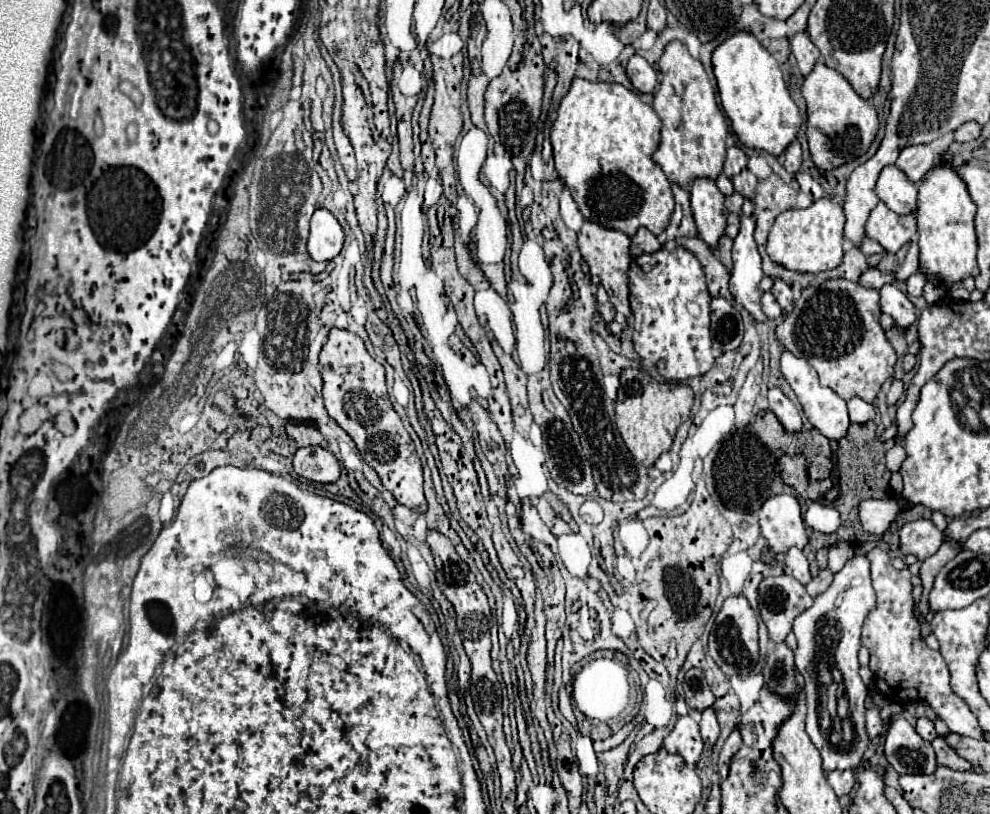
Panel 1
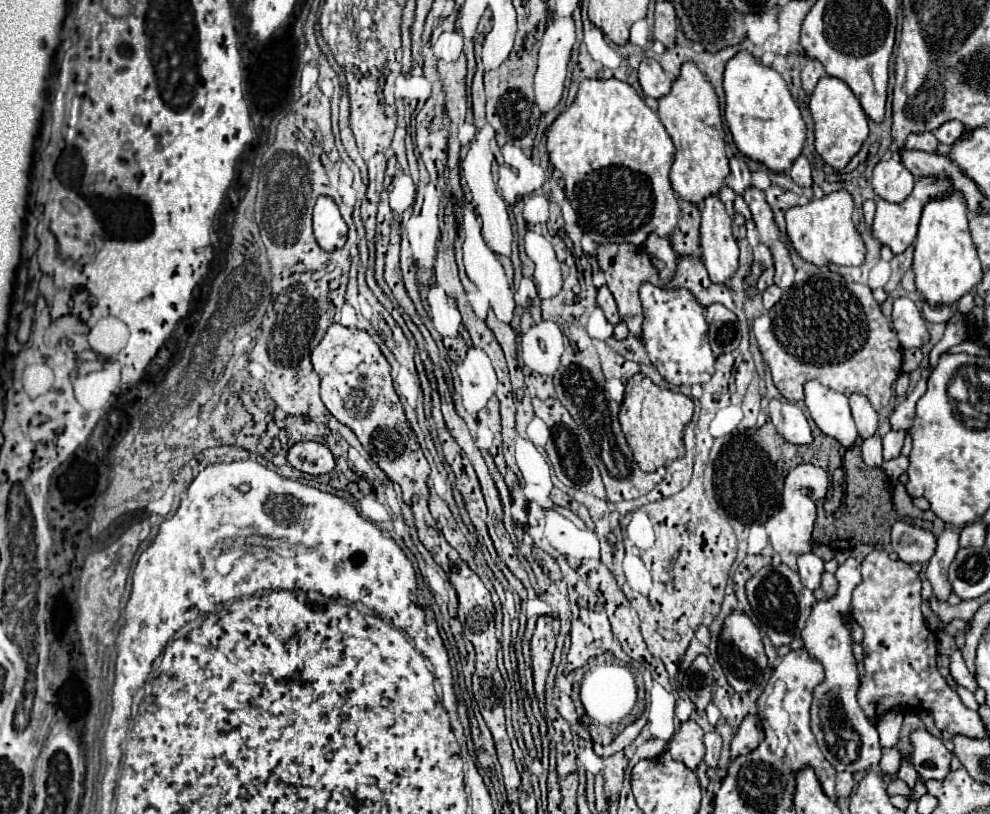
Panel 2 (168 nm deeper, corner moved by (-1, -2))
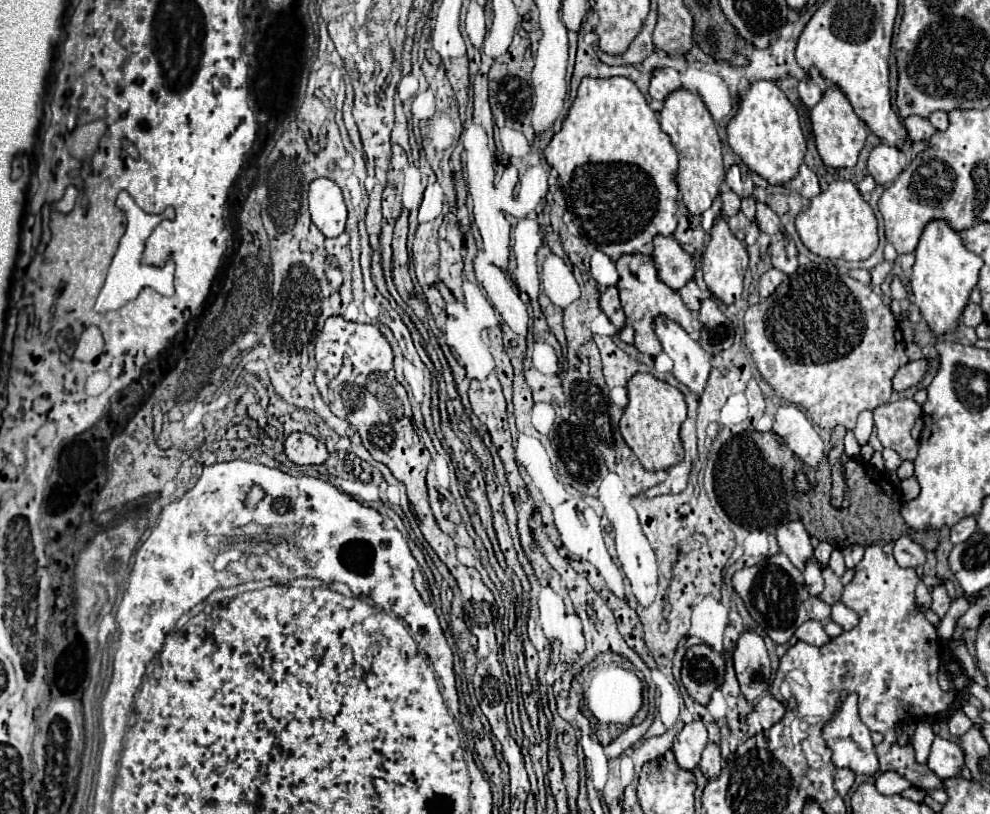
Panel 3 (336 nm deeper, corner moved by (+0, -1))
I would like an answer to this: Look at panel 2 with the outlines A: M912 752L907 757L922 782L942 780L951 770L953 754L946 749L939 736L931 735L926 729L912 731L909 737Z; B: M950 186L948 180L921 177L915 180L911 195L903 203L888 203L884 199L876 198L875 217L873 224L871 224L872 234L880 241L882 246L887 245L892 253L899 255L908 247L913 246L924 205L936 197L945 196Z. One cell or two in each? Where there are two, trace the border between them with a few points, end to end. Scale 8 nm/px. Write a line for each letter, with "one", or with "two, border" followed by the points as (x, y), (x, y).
A: one
B: one

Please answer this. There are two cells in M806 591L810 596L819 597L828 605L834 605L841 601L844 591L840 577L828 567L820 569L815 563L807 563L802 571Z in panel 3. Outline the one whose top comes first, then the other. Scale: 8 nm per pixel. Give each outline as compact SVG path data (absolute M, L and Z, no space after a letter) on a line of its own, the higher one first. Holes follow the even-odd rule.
M807 563L802 571L805 581L806 591L810 596L819 597L824 590L824 580L822 569L815 563Z
M825 566L822 569L822 578L824 580L824 590L819 595L820 600L826 602L828 605L840 602L844 591L840 577L836 576L831 568Z

